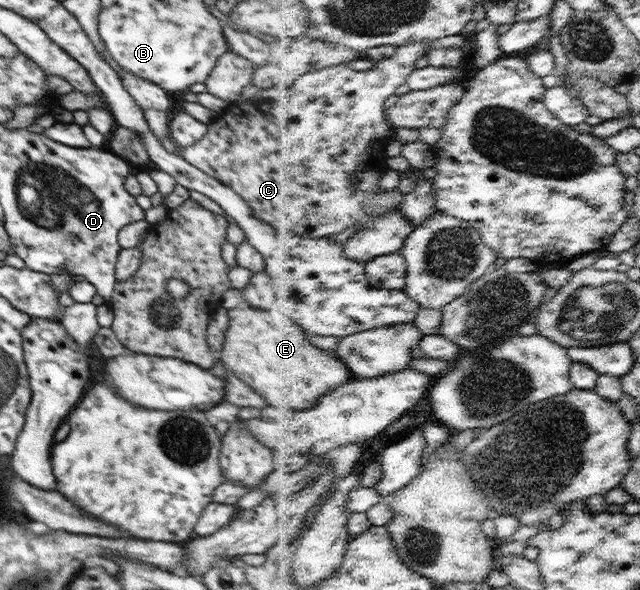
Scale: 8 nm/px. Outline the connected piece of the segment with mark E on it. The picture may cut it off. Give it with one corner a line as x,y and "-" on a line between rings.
241,305
228,310
229,326
220,352
221,362
231,368
268,406
307,410
317,407
323,395
352,380
353,372
341,358
317,348
310,334
295,319
275,309

